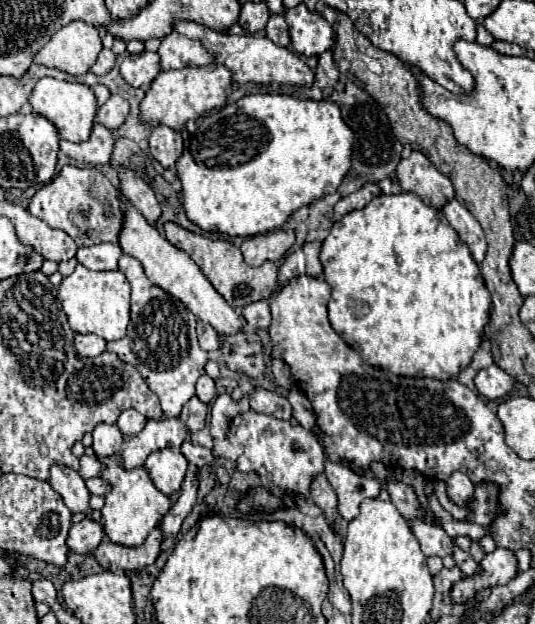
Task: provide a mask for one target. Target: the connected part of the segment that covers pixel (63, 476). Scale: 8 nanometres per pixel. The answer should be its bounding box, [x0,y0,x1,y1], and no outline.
[49,465,89,513]

